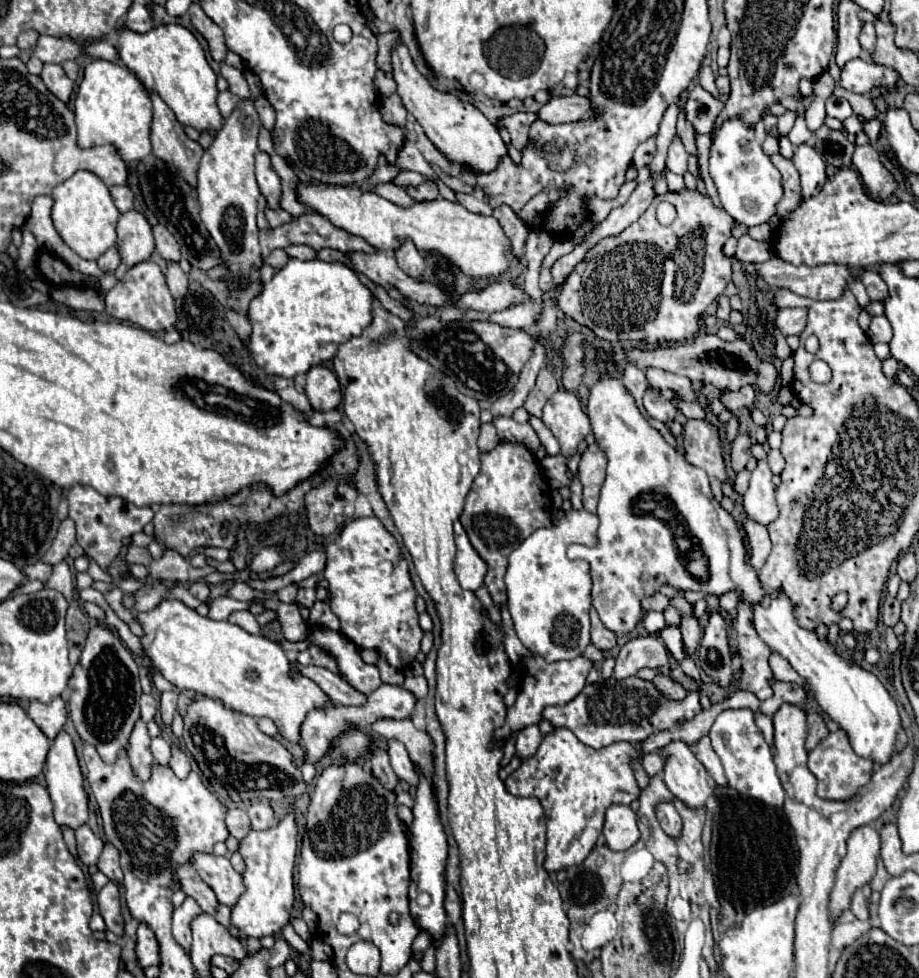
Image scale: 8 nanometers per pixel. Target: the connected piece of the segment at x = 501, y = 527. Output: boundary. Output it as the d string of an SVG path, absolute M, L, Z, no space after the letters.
M503 441L495 449L481 453L481 471L471 485L459 521L475 551L487 561L489 573L485 577L485 587L497 607L507 601L503 577L507 571L509 553L517 549L533 531L551 525L549 491L545 491L545 487L549 485L541 475L535 455L527 447Z

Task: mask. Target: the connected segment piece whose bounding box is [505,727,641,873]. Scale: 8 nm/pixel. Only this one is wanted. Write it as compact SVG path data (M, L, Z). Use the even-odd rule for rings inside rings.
M555 727L543 737L537 753L523 759L521 767L505 779L505 785L513 795L537 797L545 809L545 869L549 873L583 863L603 831L607 807L613 803L629 805L633 801L631 761L641 763L641 755L633 743L621 741L603 749L593 749L583 745L567 727Z

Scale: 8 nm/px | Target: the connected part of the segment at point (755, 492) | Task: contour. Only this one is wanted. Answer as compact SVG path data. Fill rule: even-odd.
M759 461L757 469L751 473L751 483L743 495L745 511L749 519L761 525L769 525L779 517L779 507L775 501L775 485L771 483L771 469L767 461Z

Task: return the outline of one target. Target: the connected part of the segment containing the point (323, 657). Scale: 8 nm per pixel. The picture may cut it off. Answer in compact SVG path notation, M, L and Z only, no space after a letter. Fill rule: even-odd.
M311 643L305 651L299 653L297 661L299 661L301 665L319 665L319 667L325 667L325 669L329 669L329 671L333 671L333 673L339 673L337 661L335 661L327 651L323 651L321 647L317 647L317 645L313 645L313 643Z

